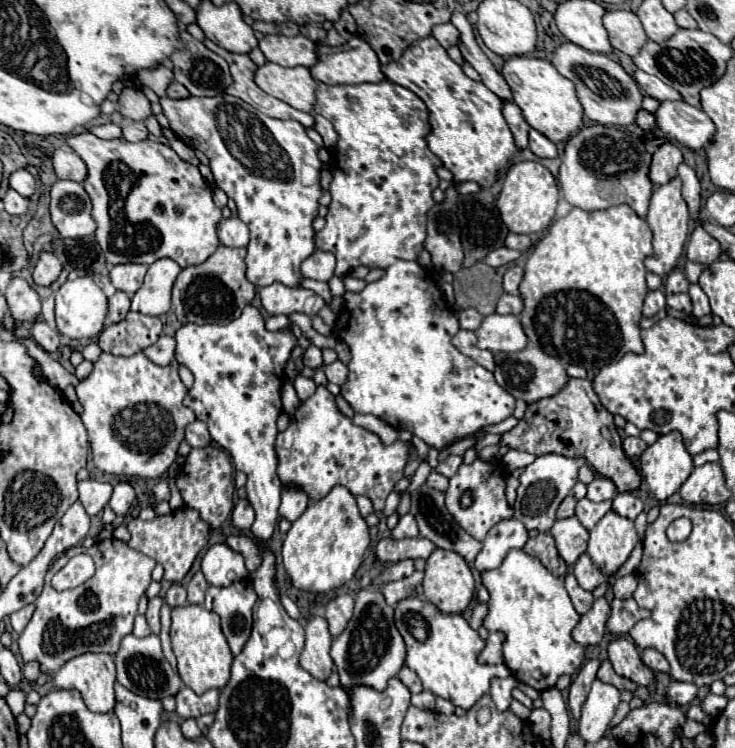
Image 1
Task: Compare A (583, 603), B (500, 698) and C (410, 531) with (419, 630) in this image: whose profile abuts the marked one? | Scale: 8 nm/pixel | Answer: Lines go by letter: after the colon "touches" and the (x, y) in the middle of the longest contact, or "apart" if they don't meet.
A: apart
B: touches (495, 677)
C: apart

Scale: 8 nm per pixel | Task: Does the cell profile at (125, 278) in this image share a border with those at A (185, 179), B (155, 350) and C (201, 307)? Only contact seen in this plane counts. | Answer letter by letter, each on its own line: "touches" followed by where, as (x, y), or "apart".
A: touches (130, 262)
B: apart
C: apart

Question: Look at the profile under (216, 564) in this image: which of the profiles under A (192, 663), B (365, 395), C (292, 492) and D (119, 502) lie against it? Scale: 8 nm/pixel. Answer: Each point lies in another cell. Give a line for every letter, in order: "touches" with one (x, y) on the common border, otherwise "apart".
A: apart
B: apart
C: apart
D: apart

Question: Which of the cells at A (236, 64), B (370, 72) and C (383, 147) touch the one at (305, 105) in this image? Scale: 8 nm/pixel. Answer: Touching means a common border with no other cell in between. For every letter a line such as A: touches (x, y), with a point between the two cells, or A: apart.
A: touches (276, 97)
B: touches (311, 75)
C: touches (315, 98)

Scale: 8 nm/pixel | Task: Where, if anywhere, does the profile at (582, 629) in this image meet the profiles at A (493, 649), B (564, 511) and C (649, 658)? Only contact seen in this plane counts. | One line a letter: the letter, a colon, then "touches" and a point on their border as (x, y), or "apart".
A: apart
B: apart
C: apart

